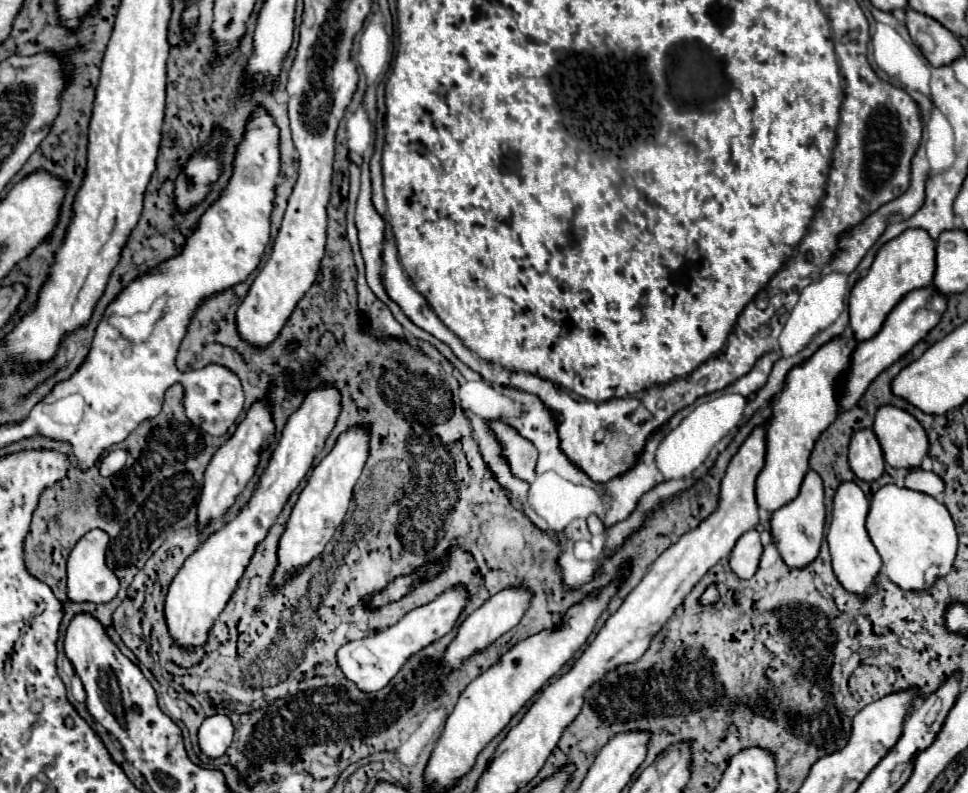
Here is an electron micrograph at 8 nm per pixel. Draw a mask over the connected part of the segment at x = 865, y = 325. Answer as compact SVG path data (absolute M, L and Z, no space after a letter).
M906 229L896 239L882 245L878 251L870 271L866 277L862 277L850 293L848 309L850 309L850 329L856 341L866 341L874 337L886 315L894 309L894 305L912 289L922 289L932 283L936 271L936 241L928 237L924 229Z

